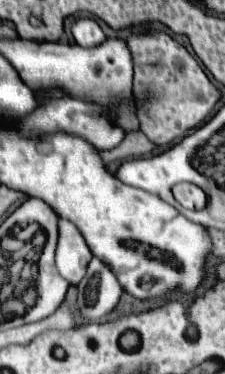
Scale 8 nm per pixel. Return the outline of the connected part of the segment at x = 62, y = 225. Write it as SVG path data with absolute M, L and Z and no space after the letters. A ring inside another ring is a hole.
M58 219L58 247L56 247L56 267L58 273L72 285L78 285L86 275L86 267L92 253L80 235L80 231L68 223L68 219Z

